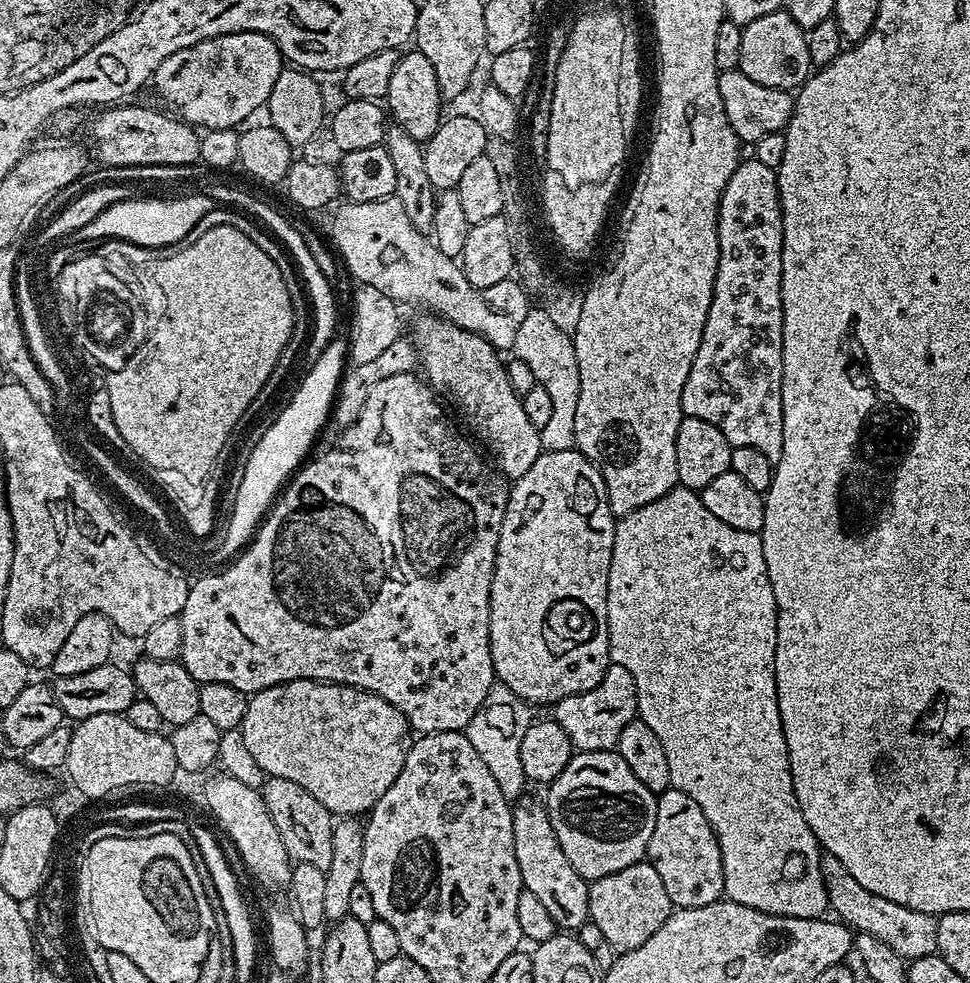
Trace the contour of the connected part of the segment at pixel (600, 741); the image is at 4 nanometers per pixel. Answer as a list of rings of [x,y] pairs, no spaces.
[[[609,663],[602,682],[594,690],[570,694],[570,698],[562,698],[554,706],[554,719],[566,730],[566,738],[570,738],[576,752],[613,751],[618,738],[622,738],[622,730],[637,716],[638,690],[634,686],[634,674],[626,666],[613,663]]]

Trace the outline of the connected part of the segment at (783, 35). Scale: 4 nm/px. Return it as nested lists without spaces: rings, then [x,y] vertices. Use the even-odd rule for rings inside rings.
[[[787,10],[762,14],[742,27],[742,58],[739,70],[761,86],[799,89],[813,71],[805,29],[794,22]]]

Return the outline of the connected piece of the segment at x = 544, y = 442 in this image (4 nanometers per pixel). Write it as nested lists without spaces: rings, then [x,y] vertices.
[[[540,306],[531,307],[525,321],[518,326],[513,355],[524,362],[533,371],[537,383],[543,384],[549,391],[553,403],[553,413],[549,421],[540,429],[540,447],[543,451],[558,453],[562,450],[576,448],[574,438],[574,410],[578,410],[578,390],[580,375],[578,374],[578,358],[574,354],[574,342],[571,335],[561,324],[553,323],[551,317]]]

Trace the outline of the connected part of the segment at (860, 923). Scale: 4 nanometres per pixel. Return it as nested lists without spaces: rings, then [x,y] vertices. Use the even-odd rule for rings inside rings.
[[[821,855],[820,869],[829,909],[833,913],[836,911],[834,916],[839,923],[851,926],[856,932],[874,934],[874,938],[886,942],[886,946],[890,946],[890,950],[894,950],[894,954],[898,954],[906,962],[931,956],[936,952],[938,926],[937,917],[933,913],[910,910],[906,906],[898,906],[898,902],[890,902],[890,898],[870,894],[870,890],[863,888],[859,882],[854,882],[854,874],[850,874],[850,870],[846,870],[846,866],[842,866],[842,862],[838,862],[838,858],[833,856]]]

